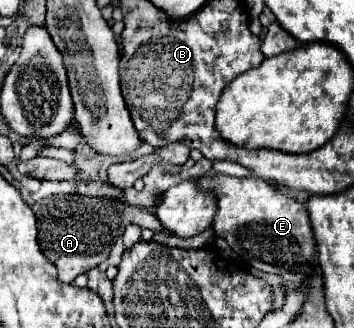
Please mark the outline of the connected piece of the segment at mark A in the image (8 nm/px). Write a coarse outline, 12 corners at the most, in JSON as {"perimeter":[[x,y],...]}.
{"perimeter":[[53,195],[33,205],[41,251],[73,283],[125,227],[161,227],[143,207]]}

